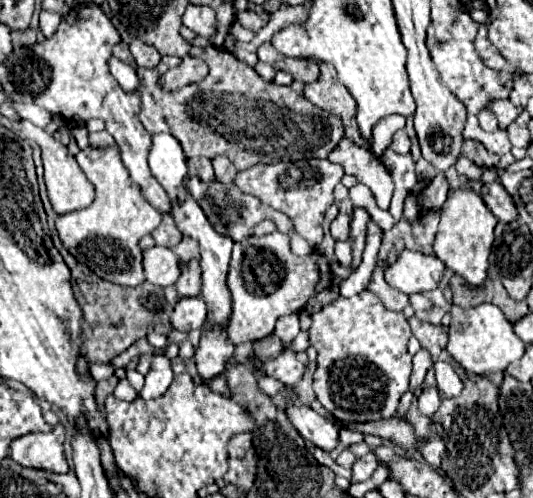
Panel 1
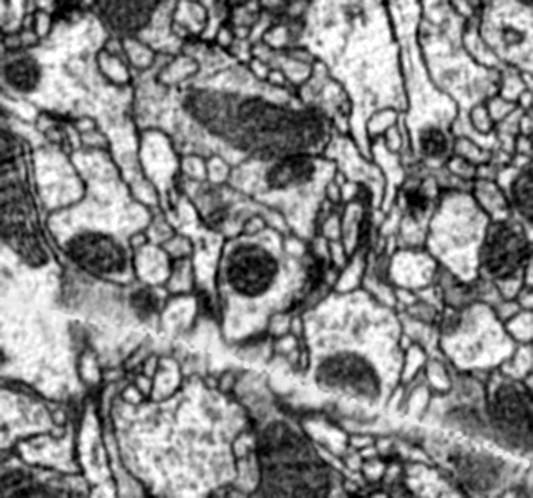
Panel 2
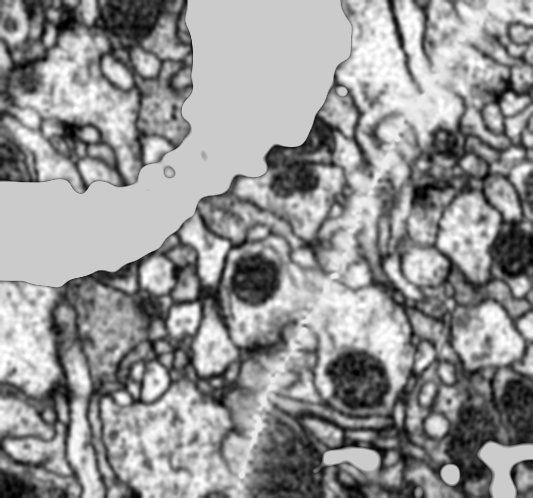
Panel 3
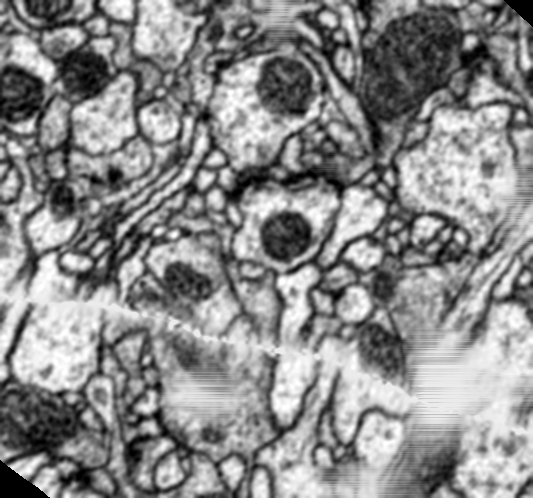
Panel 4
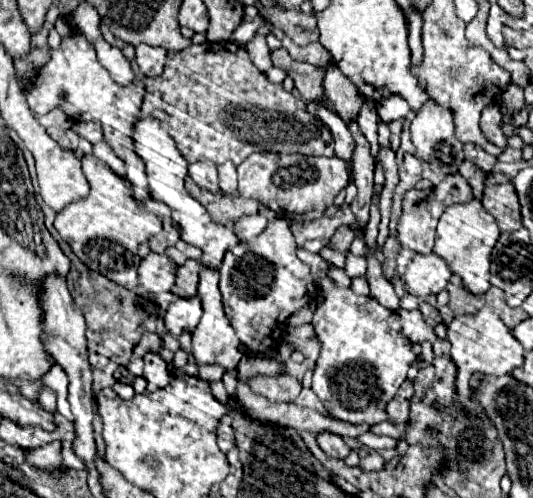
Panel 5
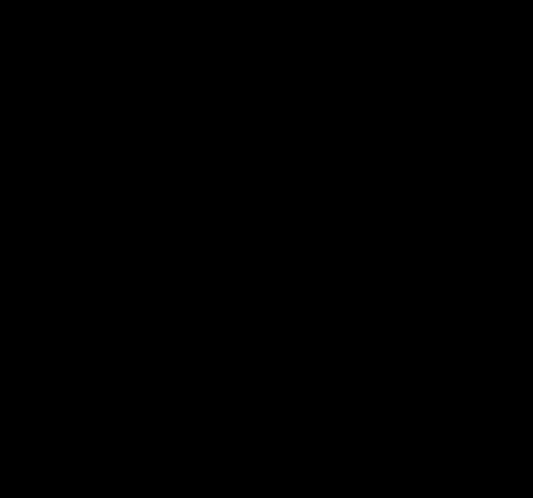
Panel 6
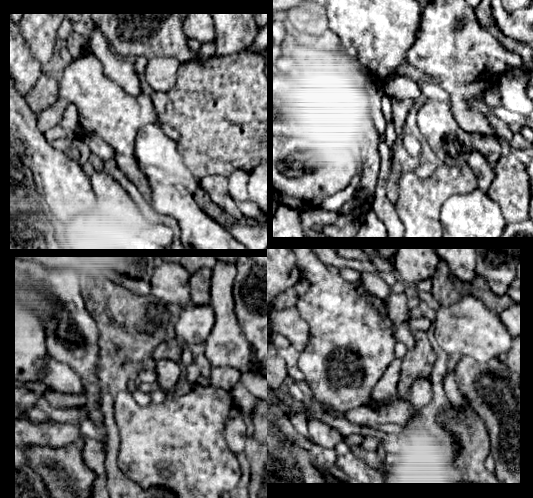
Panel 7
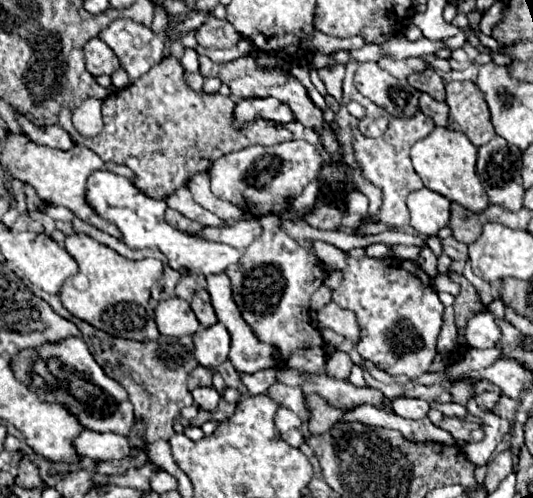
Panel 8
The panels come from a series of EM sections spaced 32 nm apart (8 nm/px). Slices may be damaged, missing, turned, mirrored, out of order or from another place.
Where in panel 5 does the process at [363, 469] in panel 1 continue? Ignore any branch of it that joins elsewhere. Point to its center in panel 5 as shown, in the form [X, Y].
[374, 462]

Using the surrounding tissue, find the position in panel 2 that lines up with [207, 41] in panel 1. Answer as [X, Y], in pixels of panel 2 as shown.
[199, 38]

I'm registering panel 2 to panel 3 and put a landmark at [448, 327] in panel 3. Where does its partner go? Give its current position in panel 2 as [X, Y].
[437, 329]

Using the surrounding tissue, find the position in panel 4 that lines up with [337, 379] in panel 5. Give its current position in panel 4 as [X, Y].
[295, 103]

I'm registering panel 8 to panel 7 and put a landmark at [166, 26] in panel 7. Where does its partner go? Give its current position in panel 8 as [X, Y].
[74, 74]

